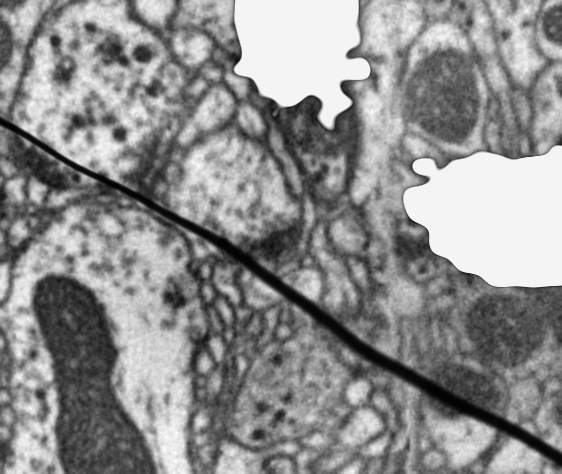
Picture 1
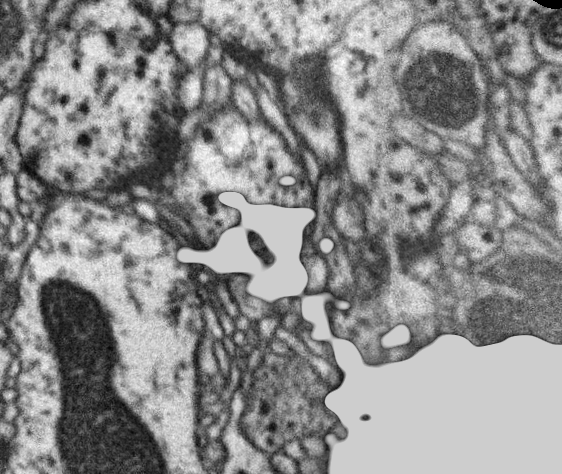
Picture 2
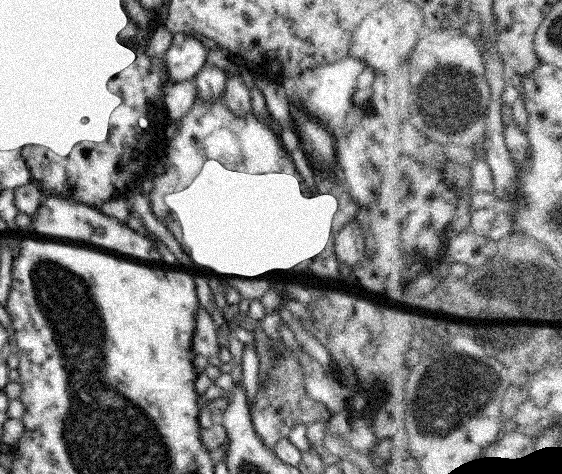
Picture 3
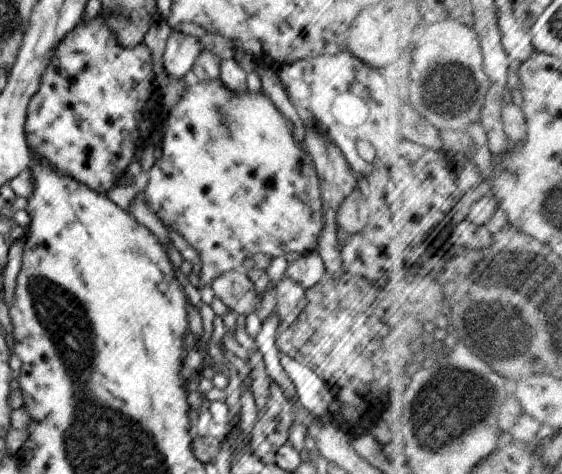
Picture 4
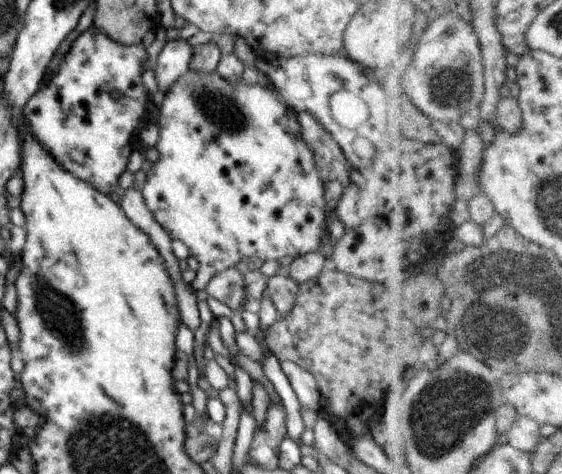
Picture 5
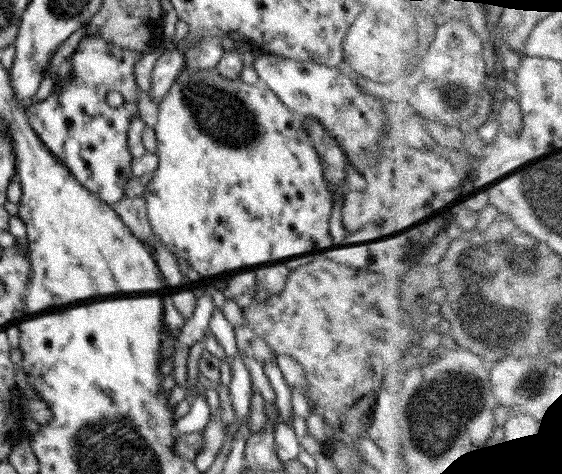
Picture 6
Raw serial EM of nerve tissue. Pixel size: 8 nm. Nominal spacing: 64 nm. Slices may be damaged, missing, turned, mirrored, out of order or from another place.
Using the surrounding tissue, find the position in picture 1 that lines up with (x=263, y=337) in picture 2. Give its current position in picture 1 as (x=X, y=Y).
(x=267, y=326)

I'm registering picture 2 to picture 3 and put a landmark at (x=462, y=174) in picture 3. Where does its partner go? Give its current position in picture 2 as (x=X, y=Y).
(x=458, y=162)

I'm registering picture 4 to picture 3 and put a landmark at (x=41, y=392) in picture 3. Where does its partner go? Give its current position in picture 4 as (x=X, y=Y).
(x=39, y=403)

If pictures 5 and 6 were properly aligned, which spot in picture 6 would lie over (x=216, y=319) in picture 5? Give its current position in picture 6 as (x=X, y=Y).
(x=211, y=305)

